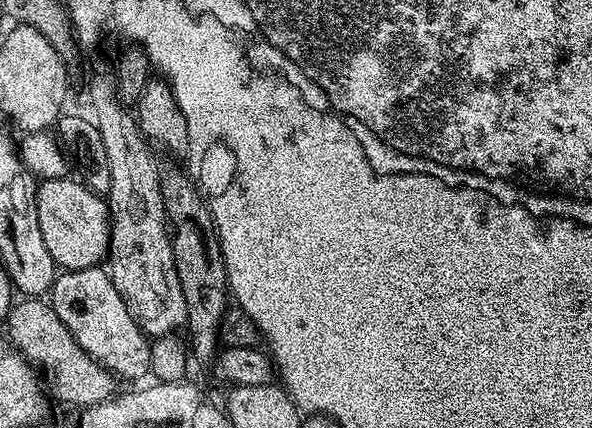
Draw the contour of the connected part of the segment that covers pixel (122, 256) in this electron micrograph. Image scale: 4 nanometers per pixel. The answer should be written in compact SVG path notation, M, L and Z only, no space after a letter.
M169 223L111 225L107 272L130 315L150 338L172 334L186 326L185 295L175 267Z

